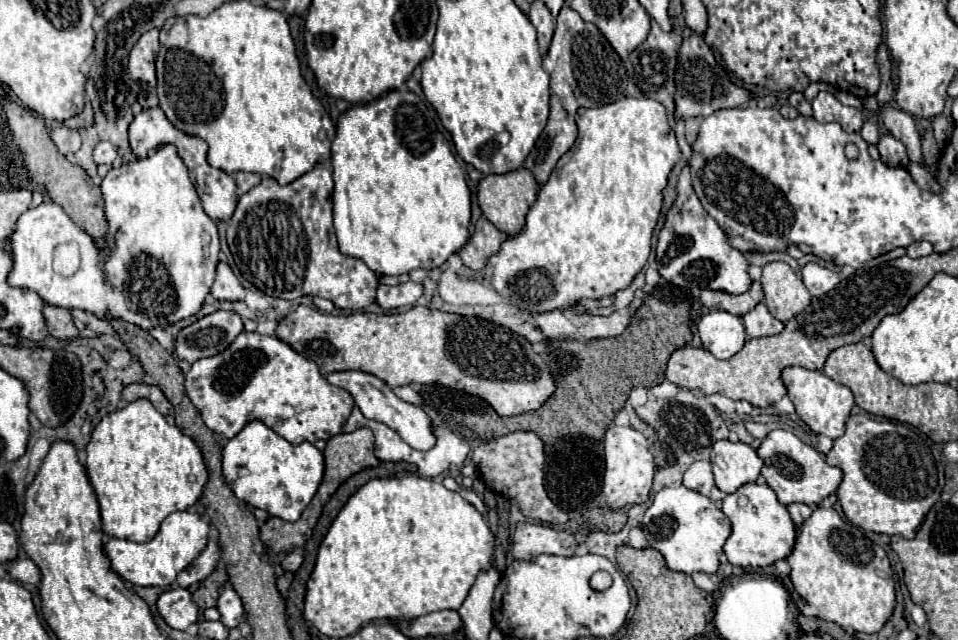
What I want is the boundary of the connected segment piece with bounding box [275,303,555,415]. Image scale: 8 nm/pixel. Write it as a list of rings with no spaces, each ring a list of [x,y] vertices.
[[[301,303],[295,311],[287,313],[275,329],[275,337],[285,341],[305,359],[317,363],[321,375],[333,371],[365,371],[383,379],[389,387],[399,387],[407,383],[437,383],[469,395],[485,399],[499,415],[519,415],[539,409],[555,391],[553,377],[547,363],[531,349],[529,341],[501,325],[483,321],[479,317],[453,315],[429,307],[415,305],[403,313],[351,313],[351,315],[331,315],[317,311]]]

